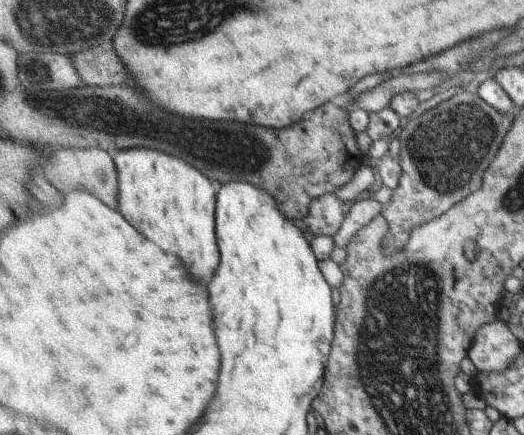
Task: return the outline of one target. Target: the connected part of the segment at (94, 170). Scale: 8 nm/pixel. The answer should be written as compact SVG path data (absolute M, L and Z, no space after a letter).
M58 147L50 149L48 159L44 161L43 167L47 178L63 193L68 193L71 189L83 189L92 192L96 197L104 200L114 209L120 207L120 181L118 181L118 167L114 163L114 157L100 149L100 147L88 147L88 149L64 149Z

